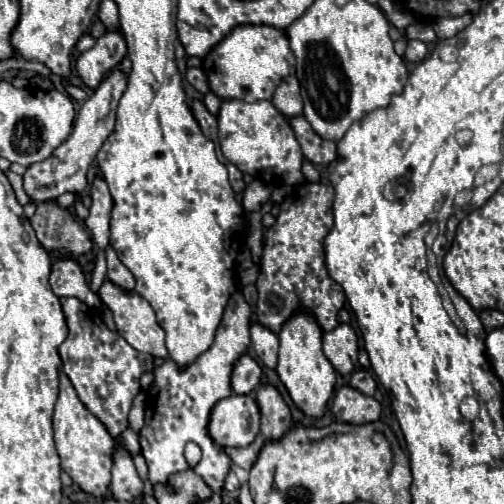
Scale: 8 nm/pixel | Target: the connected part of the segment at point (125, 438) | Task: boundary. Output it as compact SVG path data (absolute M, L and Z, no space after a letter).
M126 429L122 435L120 435L120 443L132 453L136 455L140 451L140 443L138 443L138 433L134 433L132 429Z

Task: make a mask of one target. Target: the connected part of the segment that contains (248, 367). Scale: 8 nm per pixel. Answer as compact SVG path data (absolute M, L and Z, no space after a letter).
M244 353L234 363L234 369L232 369L232 377L230 377L232 391L236 395L248 395L248 393L252 393L252 389L260 383L260 375L262 375L260 365L248 353Z

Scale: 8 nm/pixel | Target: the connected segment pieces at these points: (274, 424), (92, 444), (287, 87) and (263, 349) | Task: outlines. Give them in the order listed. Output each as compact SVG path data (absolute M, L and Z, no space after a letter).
M260 383L256 387L256 403L262 415L260 431L266 435L266 439L280 439L288 429L292 429L290 409L272 385Z
M60 373L58 381L60 381L58 385L60 395L54 409L54 441L56 441L60 465L72 477L72 481L78 483L86 493L90 493L96 499L104 499L108 495L112 453L116 441L110 437L106 427L82 405L70 379L64 373Z
M294 75L286 77L278 89L274 91L272 97L274 107L286 115L286 117L294 117L302 113L302 97L300 97L300 87L298 87L298 79Z
M254 323L250 327L250 333L252 333L252 345L256 355L262 359L266 367L274 369L278 361L278 335L260 323Z

